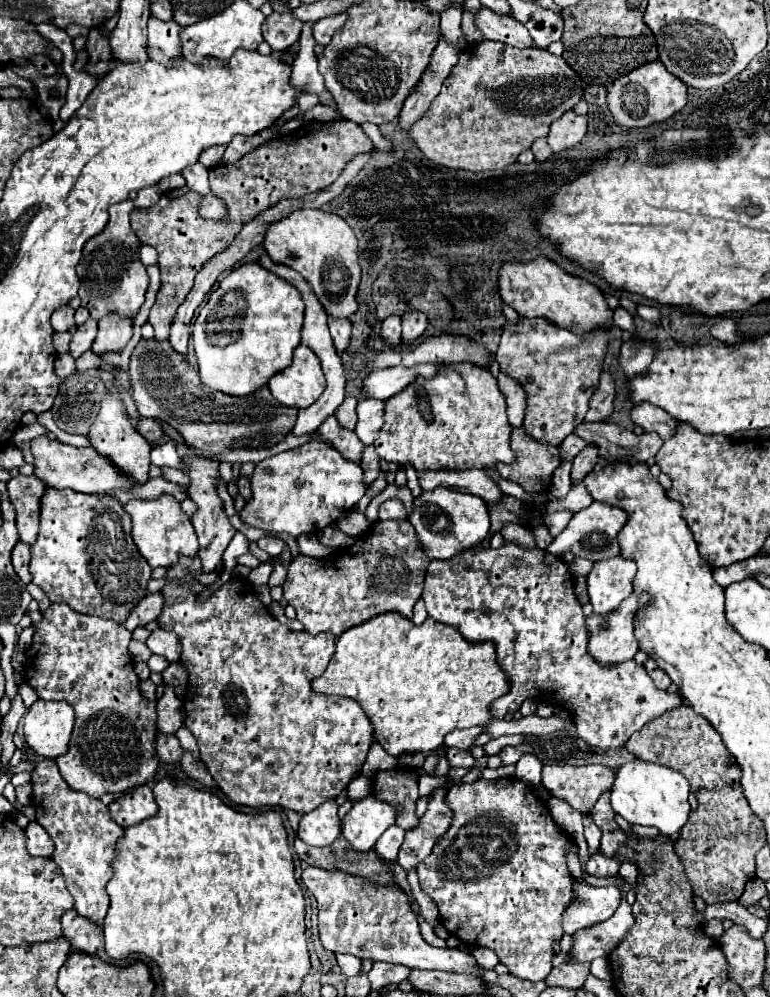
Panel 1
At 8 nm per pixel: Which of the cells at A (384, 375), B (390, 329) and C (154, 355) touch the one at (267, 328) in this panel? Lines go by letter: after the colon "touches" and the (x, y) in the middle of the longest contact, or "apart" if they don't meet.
A: apart
B: apart
C: touches (225, 392)

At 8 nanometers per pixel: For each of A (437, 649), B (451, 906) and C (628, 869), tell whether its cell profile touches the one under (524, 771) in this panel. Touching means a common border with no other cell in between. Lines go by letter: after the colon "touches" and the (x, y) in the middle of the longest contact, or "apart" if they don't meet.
A: apart
B: touches (524, 782)
C: apart

